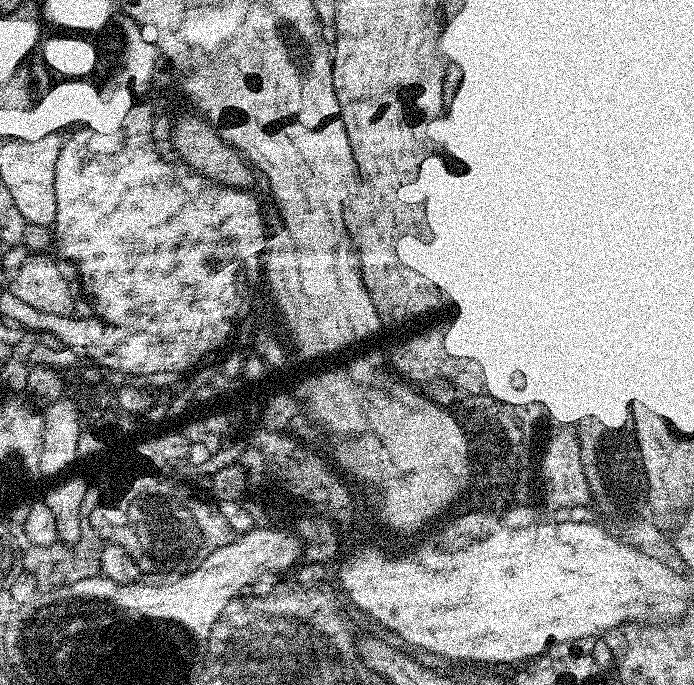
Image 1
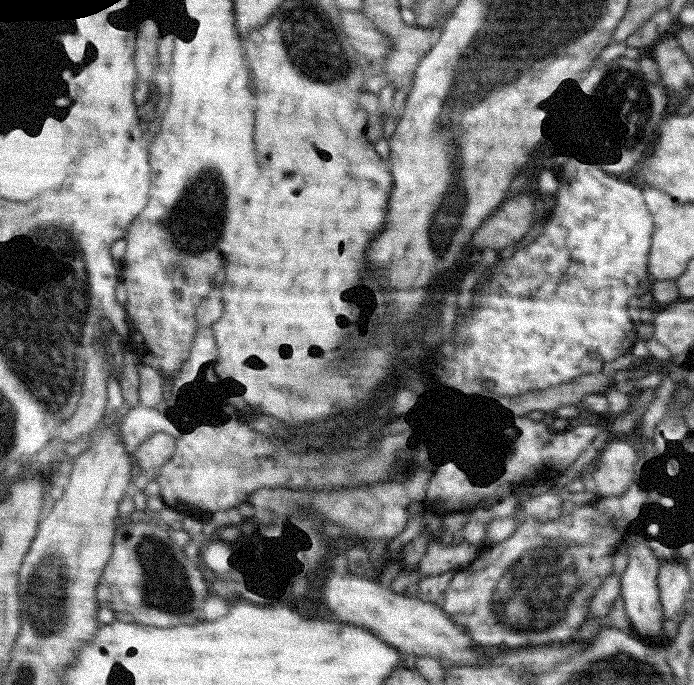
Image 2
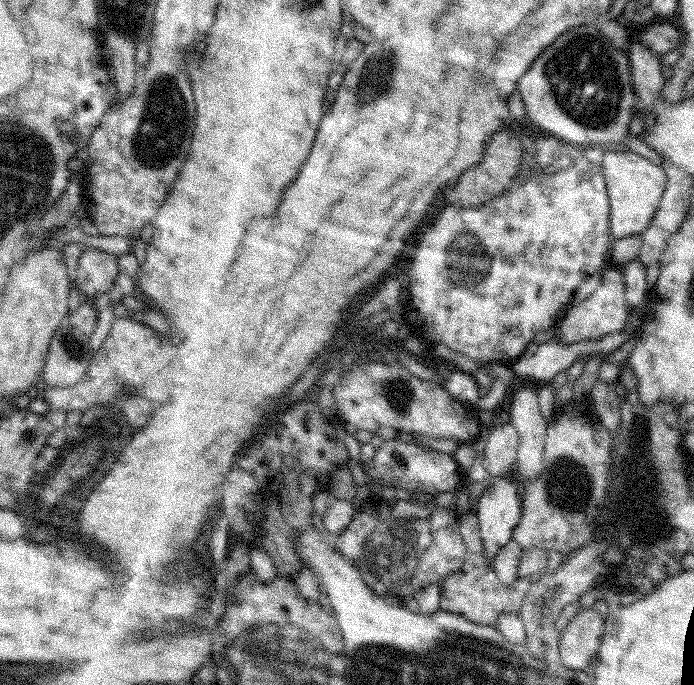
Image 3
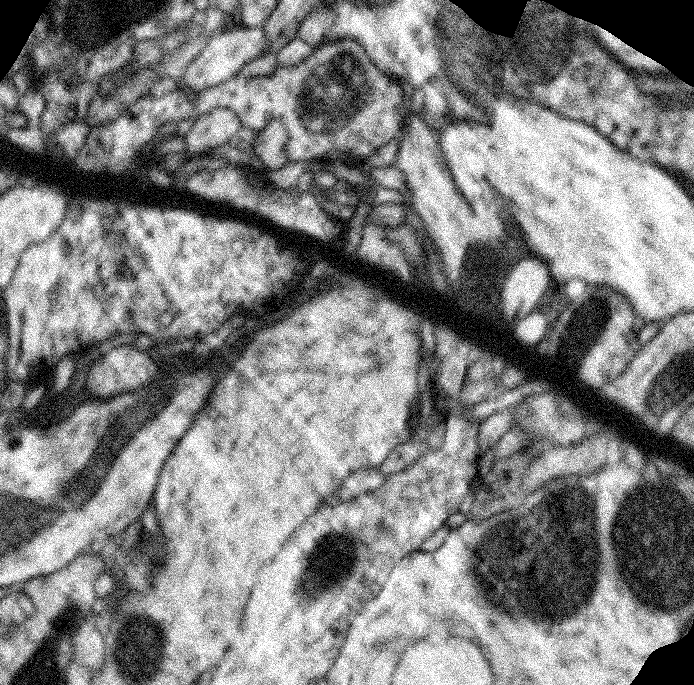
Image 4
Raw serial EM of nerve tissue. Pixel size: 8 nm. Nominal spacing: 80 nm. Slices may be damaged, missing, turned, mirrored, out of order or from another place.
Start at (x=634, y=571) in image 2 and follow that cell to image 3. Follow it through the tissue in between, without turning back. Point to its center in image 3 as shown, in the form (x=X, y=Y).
(x=499, y=511)

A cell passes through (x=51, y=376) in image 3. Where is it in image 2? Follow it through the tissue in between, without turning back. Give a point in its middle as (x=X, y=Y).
(x=158, y=449)

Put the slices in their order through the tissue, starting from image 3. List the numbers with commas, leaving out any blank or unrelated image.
3, 1, 2, 4

